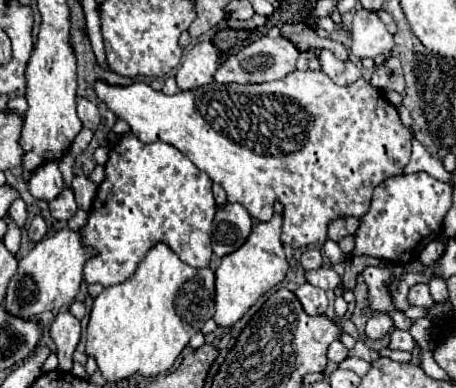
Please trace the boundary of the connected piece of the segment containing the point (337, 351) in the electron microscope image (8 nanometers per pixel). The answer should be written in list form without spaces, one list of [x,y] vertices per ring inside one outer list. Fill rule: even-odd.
[[[337,340],[337,342],[333,342],[333,344],[329,346],[329,350],[327,350],[327,358],[329,358],[331,362],[337,362],[337,364],[339,364],[339,362],[343,362],[343,360],[347,358],[347,354],[349,354],[349,352],[347,352],[347,348],[345,348],[339,340]]]

